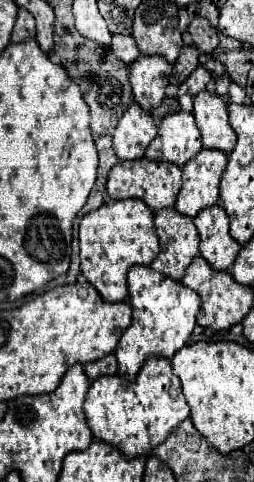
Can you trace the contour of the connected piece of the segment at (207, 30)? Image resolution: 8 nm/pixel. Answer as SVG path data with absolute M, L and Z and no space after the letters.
M195 17L189 25L189 33L195 41L195 47L203 53L211 53L217 49L219 39L217 39L217 29L203 17Z

